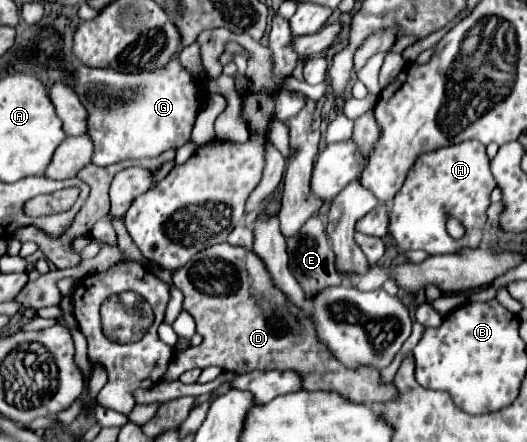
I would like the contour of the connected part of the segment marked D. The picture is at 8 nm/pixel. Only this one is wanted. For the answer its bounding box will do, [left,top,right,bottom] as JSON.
[162,243,398,403]

